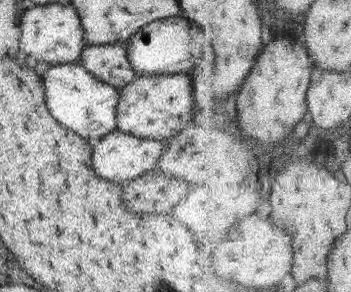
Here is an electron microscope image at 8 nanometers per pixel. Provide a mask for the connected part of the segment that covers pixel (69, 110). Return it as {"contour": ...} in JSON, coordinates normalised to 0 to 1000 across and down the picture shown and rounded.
{"contour":[[[219,209],[117,229],[134,380],[194,449],[262,490],[330,442],[330,356],[339,301],[308,291],[251,250]]]}

